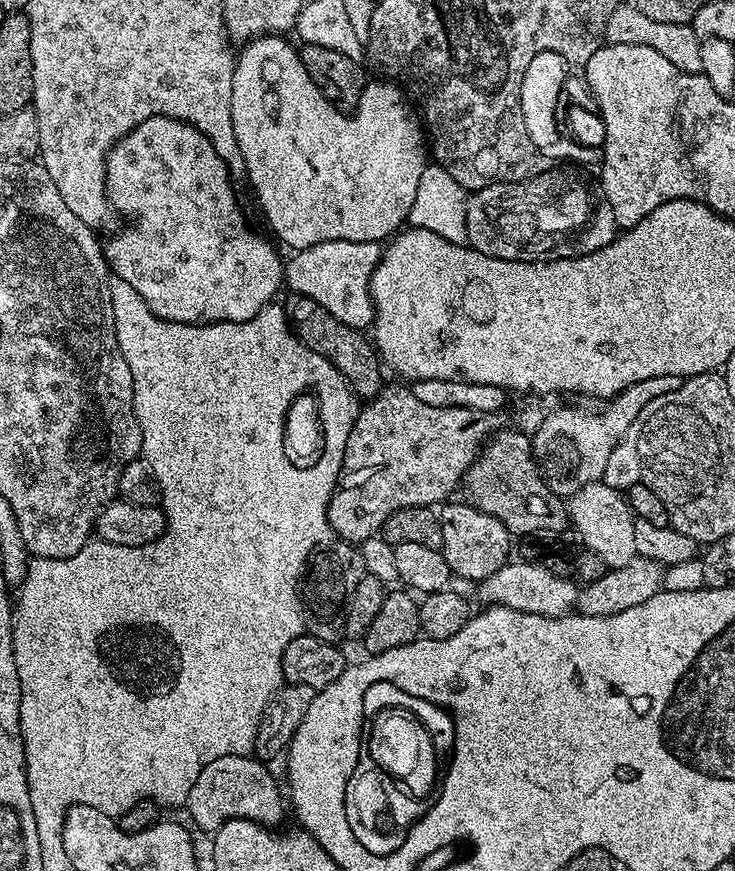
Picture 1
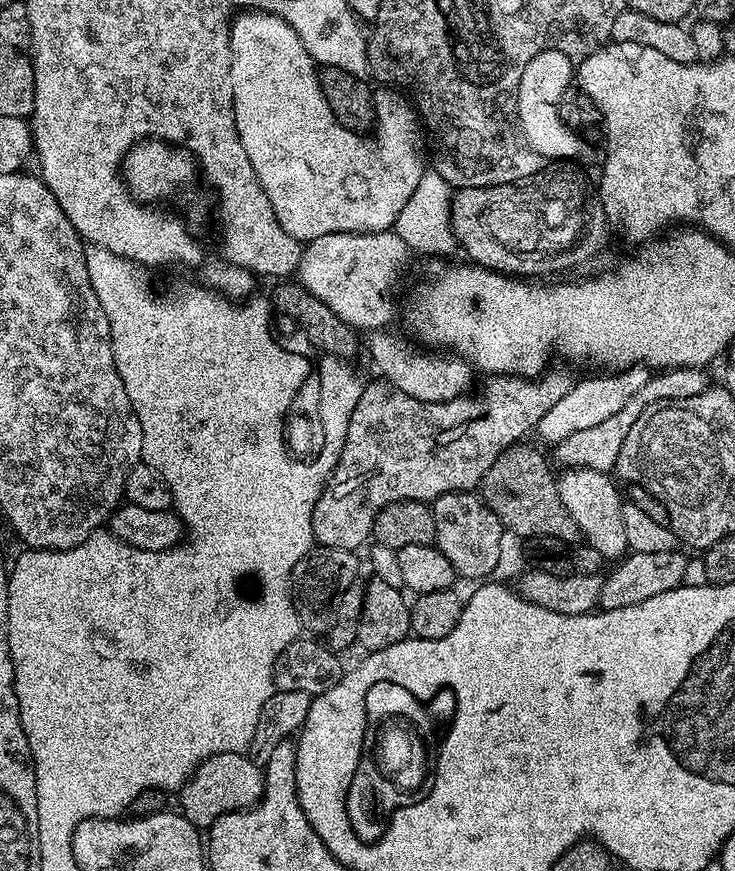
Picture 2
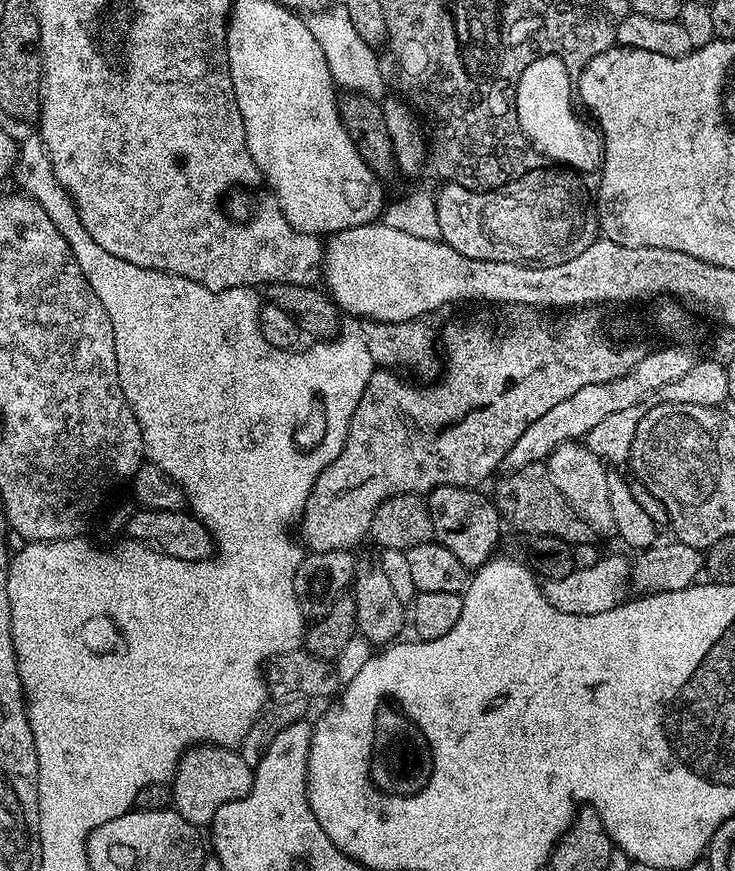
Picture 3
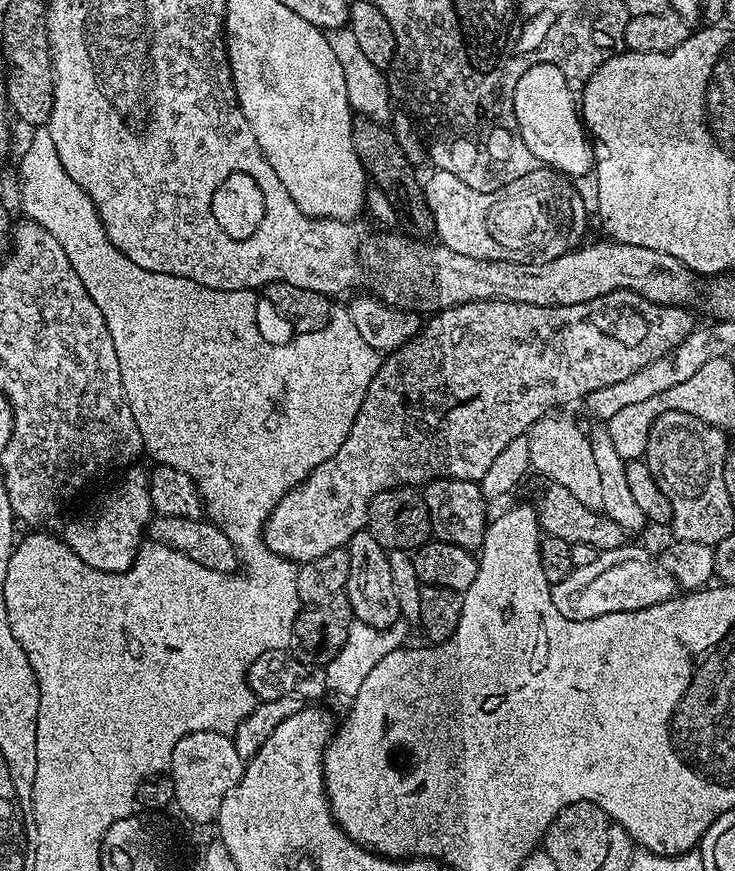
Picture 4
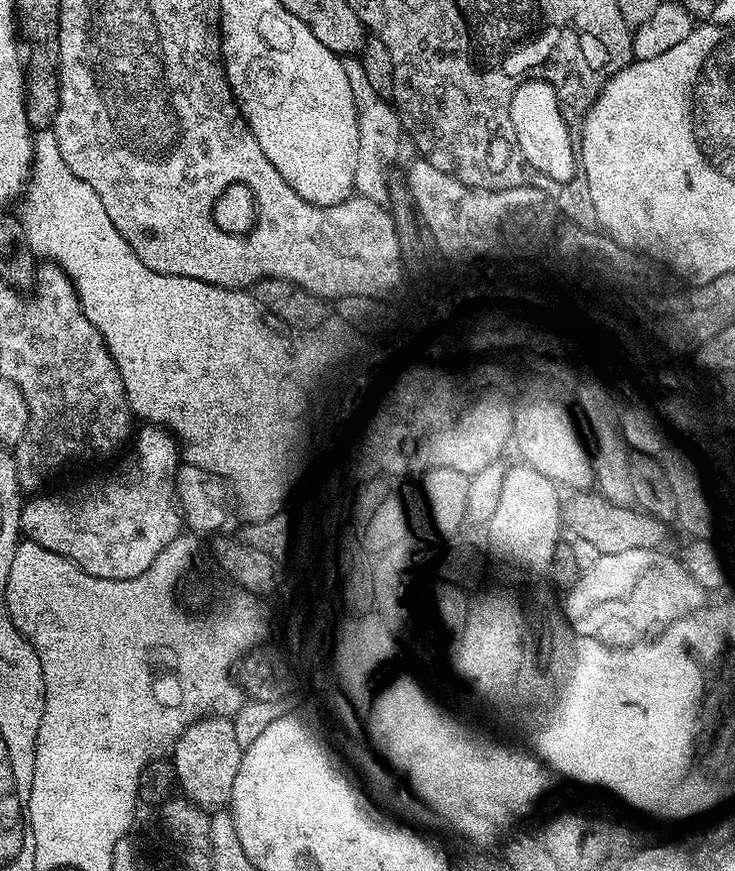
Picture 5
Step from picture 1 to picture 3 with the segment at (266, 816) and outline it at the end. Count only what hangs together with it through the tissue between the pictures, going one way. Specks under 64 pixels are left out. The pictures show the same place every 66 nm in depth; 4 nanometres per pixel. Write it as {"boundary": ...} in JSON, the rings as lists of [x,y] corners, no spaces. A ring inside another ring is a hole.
{"boundary":[[[207,742],[187,748],[170,781],[175,811],[193,826],[211,825],[218,809],[226,806],[226,802],[242,798],[252,789],[253,771],[253,765],[245,762],[235,748]]]}

